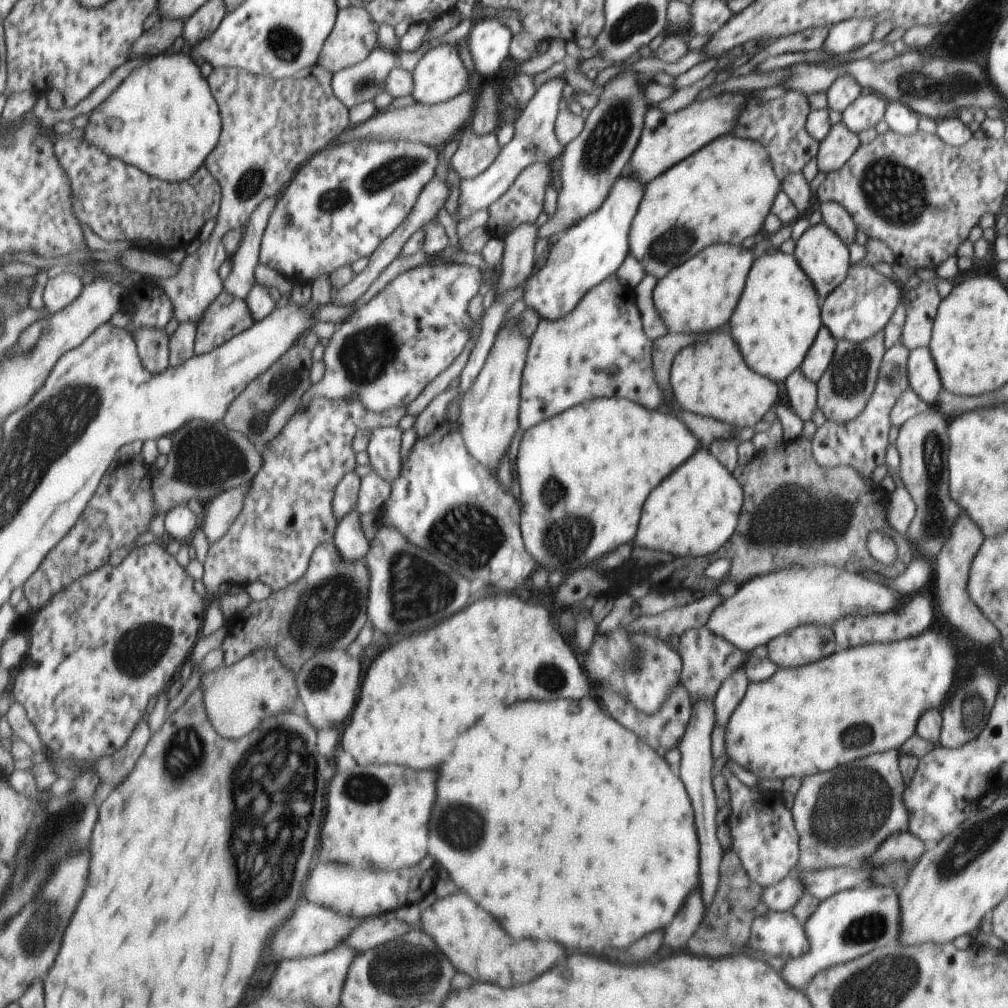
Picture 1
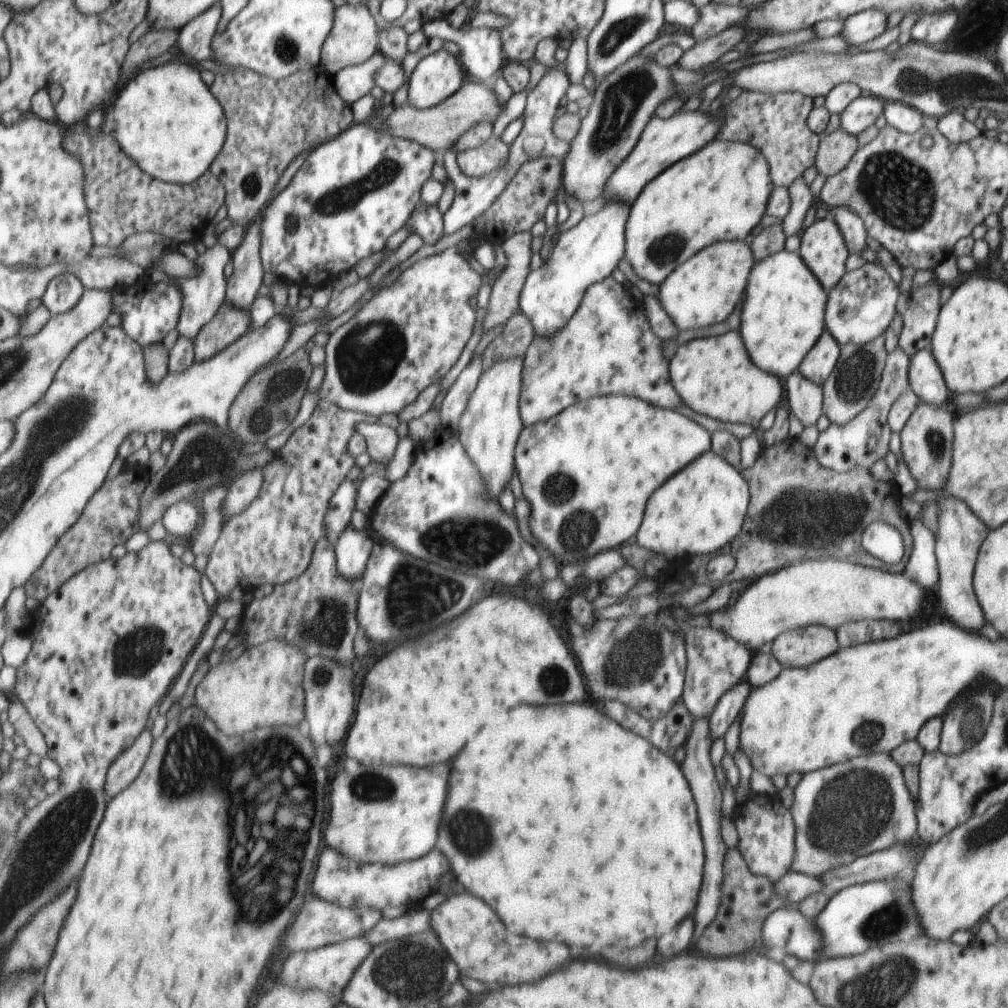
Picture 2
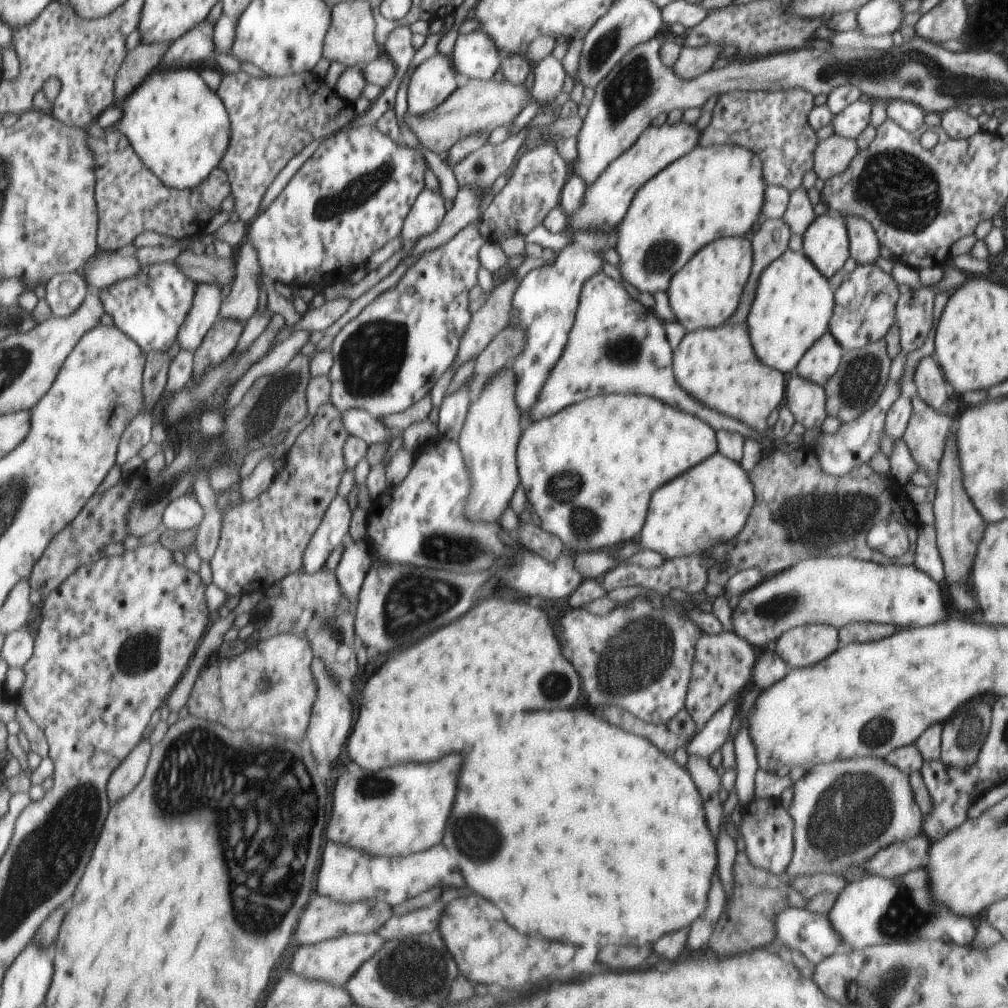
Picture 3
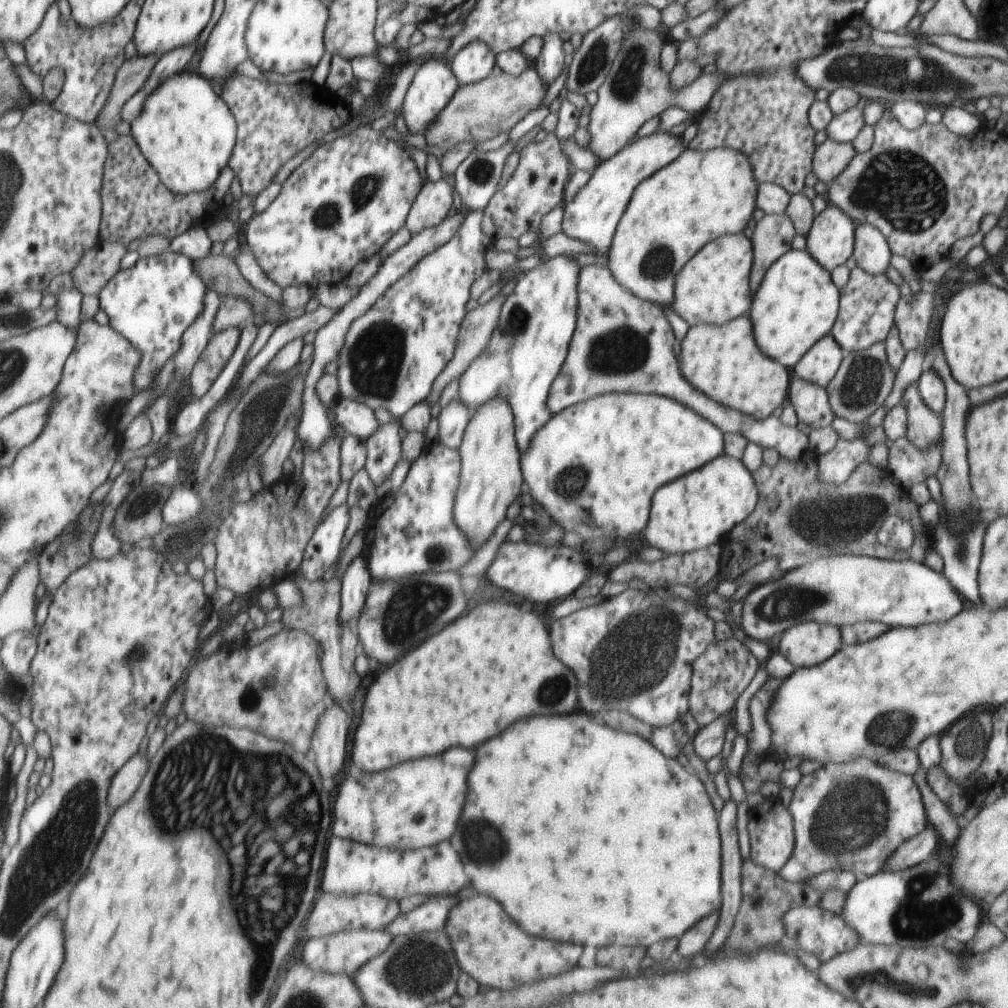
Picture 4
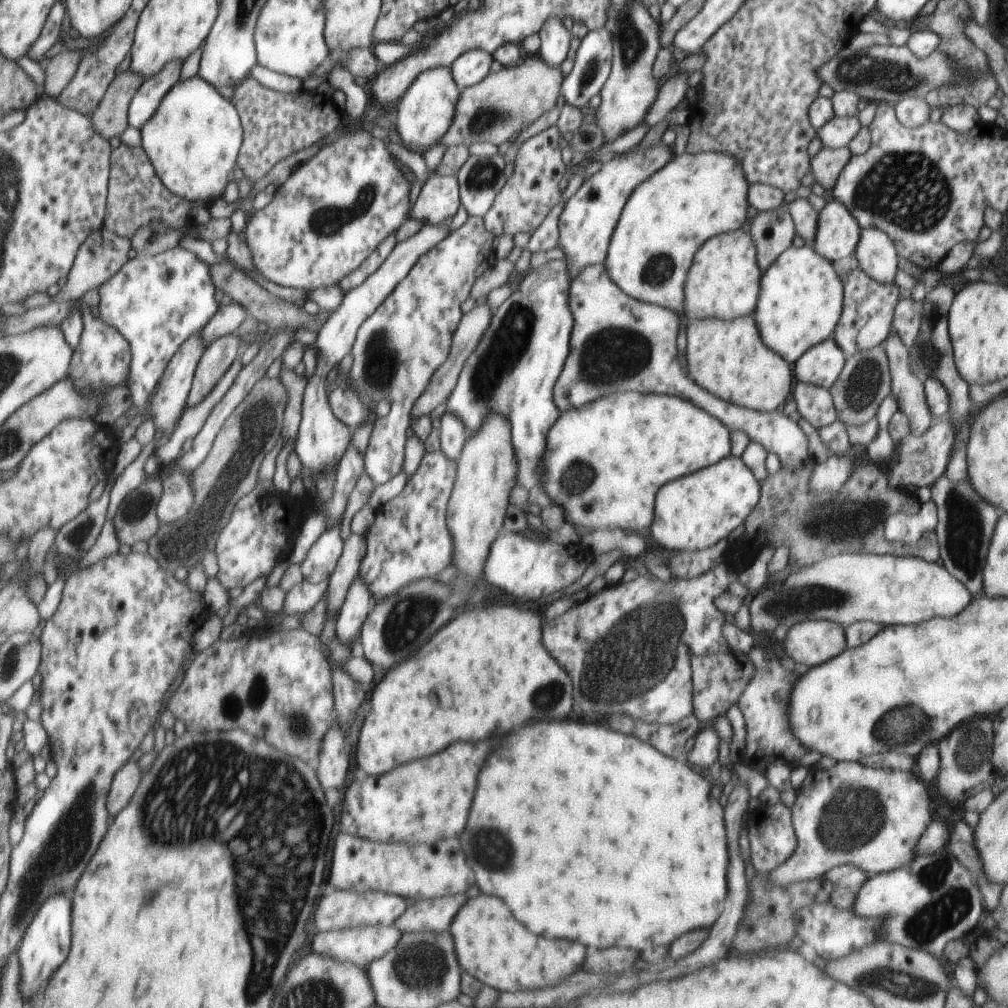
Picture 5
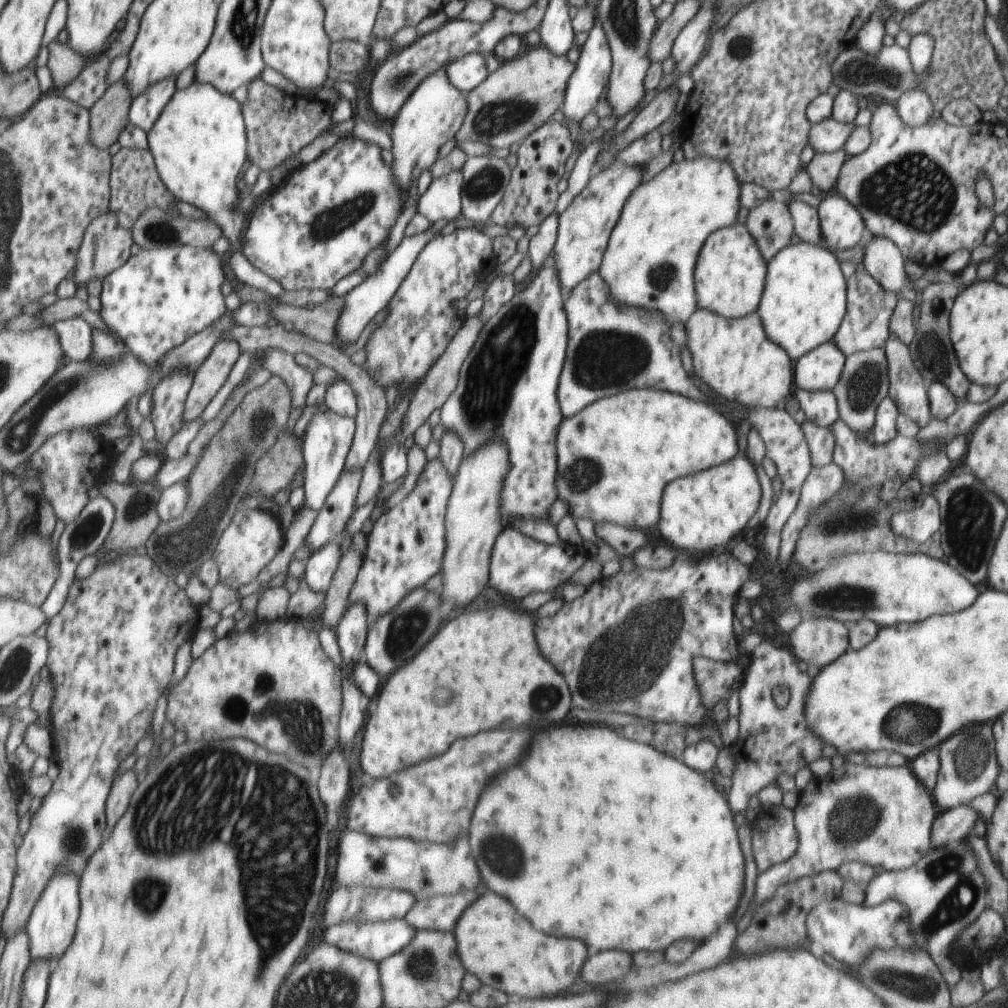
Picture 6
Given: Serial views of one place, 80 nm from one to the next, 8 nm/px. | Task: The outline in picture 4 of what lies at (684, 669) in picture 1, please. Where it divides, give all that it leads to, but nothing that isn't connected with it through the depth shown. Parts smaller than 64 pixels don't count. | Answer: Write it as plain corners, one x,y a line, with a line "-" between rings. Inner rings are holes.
735,636
722,641
711,641
706,649
692,662
687,713
699,728
713,722
723,713
733,711
735,701
757,672
758,662
745,644

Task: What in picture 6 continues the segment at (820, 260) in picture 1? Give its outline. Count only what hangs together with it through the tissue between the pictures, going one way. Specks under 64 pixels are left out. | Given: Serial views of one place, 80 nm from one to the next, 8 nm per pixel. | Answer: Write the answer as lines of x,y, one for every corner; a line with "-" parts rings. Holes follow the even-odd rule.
833,191
821,195
816,212
824,247
830,253
836,255
857,246
865,224
858,210
844,197

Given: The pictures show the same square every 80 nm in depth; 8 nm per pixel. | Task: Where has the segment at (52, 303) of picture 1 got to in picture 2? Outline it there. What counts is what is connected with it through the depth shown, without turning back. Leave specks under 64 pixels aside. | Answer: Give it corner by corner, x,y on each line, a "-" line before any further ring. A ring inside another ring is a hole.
63,271
49,283
47,292
42,296
43,306
51,315
69,312
82,299
85,291
83,282
77,276

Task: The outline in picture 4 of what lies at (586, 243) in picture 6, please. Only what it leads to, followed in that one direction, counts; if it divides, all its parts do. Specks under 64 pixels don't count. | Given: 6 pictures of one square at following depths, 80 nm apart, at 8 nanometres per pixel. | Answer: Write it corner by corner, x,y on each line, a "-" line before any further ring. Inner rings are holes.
669,130
654,131
629,142
611,159
599,163
573,199
563,204
561,231
575,240
591,244
598,252
596,256
605,257
603,253
611,246
616,227
637,185
677,159
687,148
683,146
681,135
673,135

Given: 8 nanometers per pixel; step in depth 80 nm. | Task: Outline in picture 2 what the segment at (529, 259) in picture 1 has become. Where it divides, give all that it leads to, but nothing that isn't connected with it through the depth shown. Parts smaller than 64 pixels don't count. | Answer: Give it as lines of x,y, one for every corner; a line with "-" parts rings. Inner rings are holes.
521,231
501,242
506,263
491,285
483,320
484,332
495,328
497,324
505,324
513,310
518,308
518,296
530,271
531,238
529,231

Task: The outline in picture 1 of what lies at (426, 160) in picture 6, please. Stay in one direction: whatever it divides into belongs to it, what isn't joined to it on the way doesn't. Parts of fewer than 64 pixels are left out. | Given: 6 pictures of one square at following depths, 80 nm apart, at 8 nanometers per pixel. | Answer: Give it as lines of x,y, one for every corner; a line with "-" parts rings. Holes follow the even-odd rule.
440,43
424,52
415,64
412,71
413,90
410,95
421,104
444,103
461,94
465,80
467,80
467,70
463,68
463,64
457,56
457,45

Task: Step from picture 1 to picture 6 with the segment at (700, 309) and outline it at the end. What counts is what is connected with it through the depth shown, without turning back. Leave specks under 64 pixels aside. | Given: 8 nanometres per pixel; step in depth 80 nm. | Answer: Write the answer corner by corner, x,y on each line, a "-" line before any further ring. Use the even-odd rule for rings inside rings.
738,222
733,227
720,228
709,233
696,256
692,277
697,309
716,313
728,319
736,319
756,312
760,296
763,294
764,284
767,282
767,264
748,229
743,222

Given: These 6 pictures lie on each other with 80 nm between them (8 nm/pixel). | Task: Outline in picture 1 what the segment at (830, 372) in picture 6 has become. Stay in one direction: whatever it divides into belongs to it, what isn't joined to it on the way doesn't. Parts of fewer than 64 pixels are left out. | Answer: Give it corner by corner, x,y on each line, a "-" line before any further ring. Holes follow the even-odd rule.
820,328
812,346
808,348
808,352
801,363
800,371
803,376
814,383
820,379
820,376
829,366
833,350
835,350
835,340
831,338
832,333
827,332
827,329

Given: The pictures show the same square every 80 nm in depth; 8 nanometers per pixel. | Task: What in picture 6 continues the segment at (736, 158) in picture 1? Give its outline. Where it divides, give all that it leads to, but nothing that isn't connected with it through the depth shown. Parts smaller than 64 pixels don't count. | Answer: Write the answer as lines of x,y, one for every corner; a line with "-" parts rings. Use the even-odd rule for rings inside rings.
707,155
672,161
663,170
641,182
624,203
619,222
611,232
599,274
618,303
653,309
666,321
684,324
697,310
693,286
696,256
709,233
733,227
739,212
739,182
732,166

